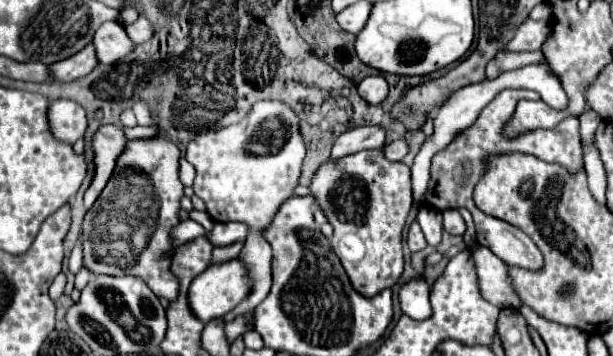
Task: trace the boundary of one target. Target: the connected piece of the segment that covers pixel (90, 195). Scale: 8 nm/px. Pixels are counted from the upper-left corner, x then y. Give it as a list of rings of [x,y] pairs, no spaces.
[[[103,125],[93,137],[93,151],[95,151],[95,177],[89,189],[85,191],[85,207],[91,209],[99,193],[105,189],[111,173],[115,171],[115,159],[123,153],[127,145],[127,137],[121,127],[117,125]]]

